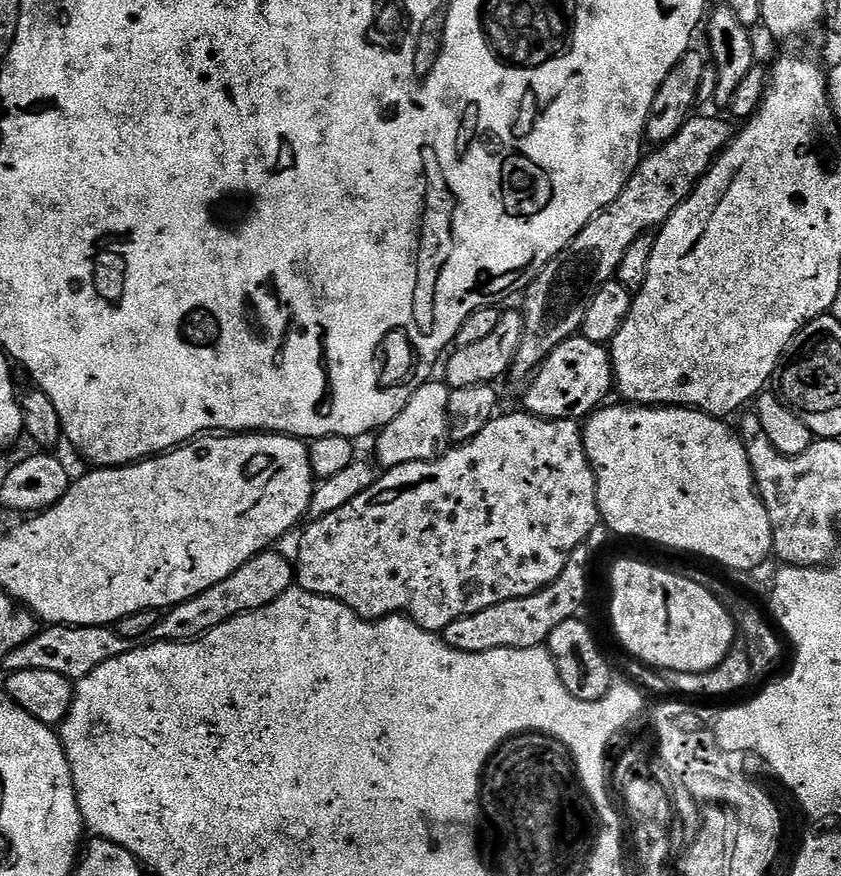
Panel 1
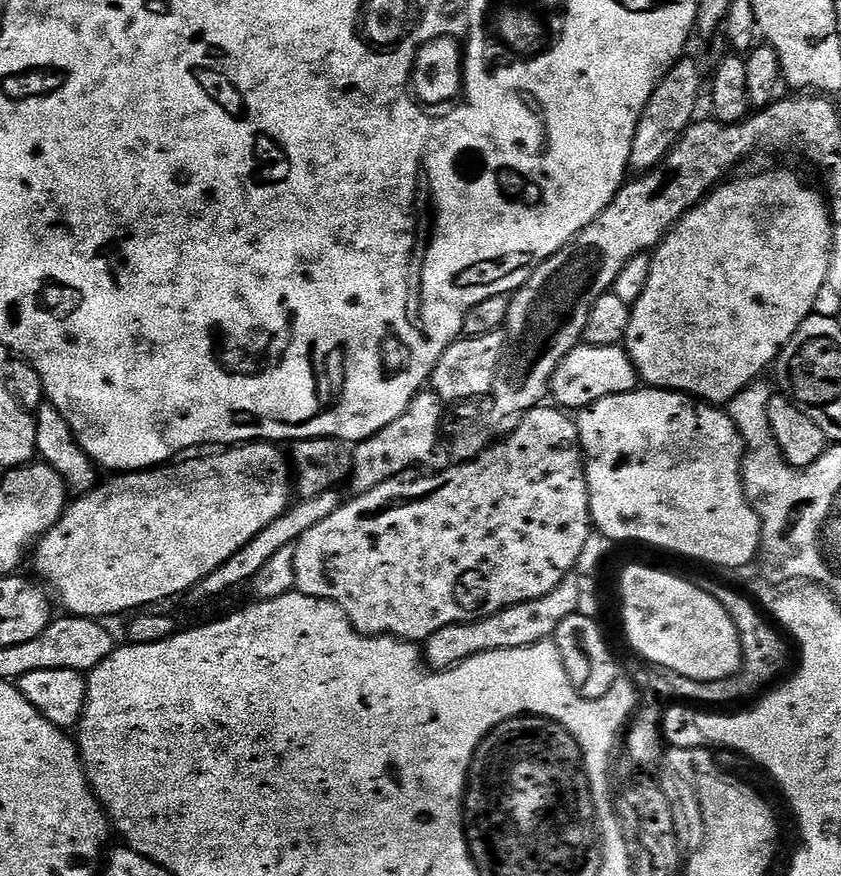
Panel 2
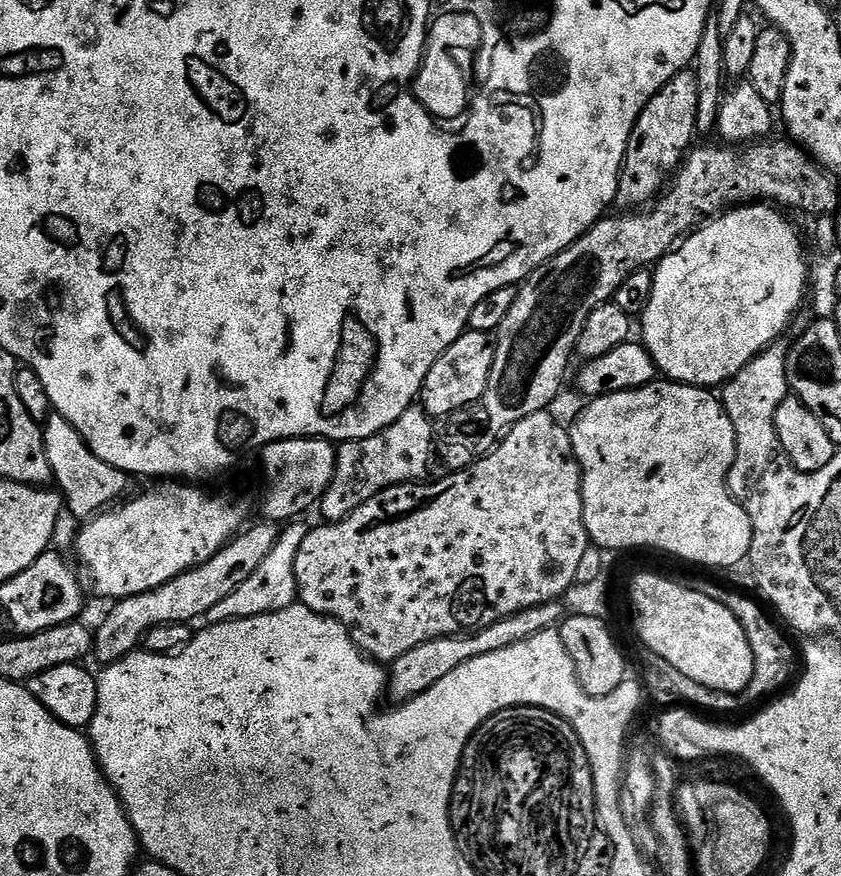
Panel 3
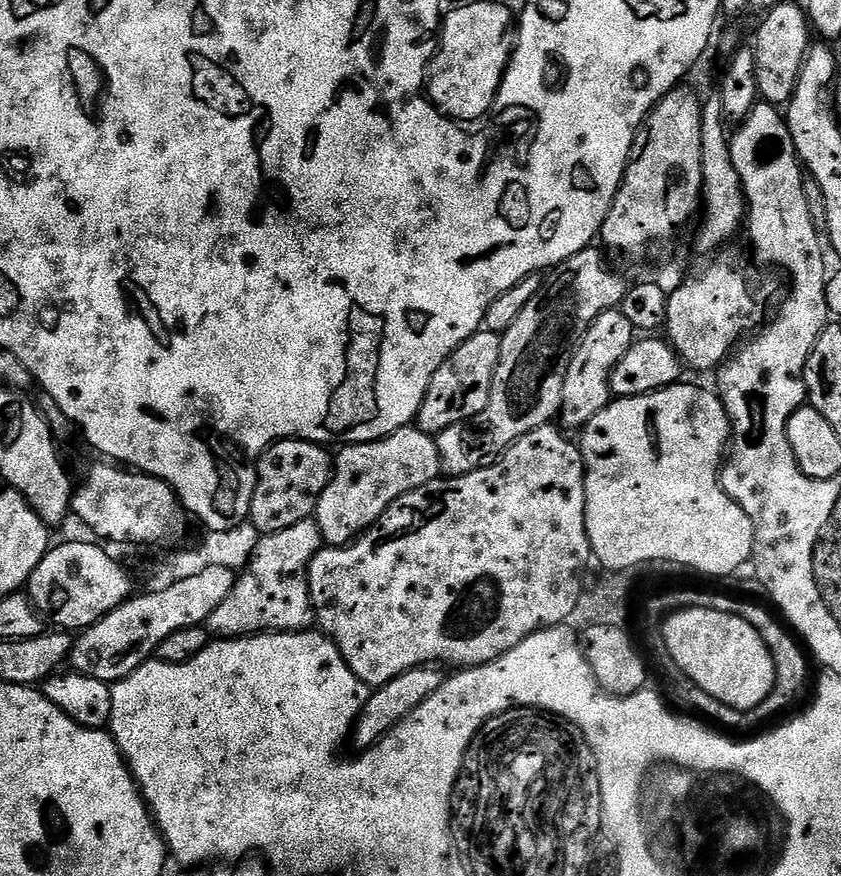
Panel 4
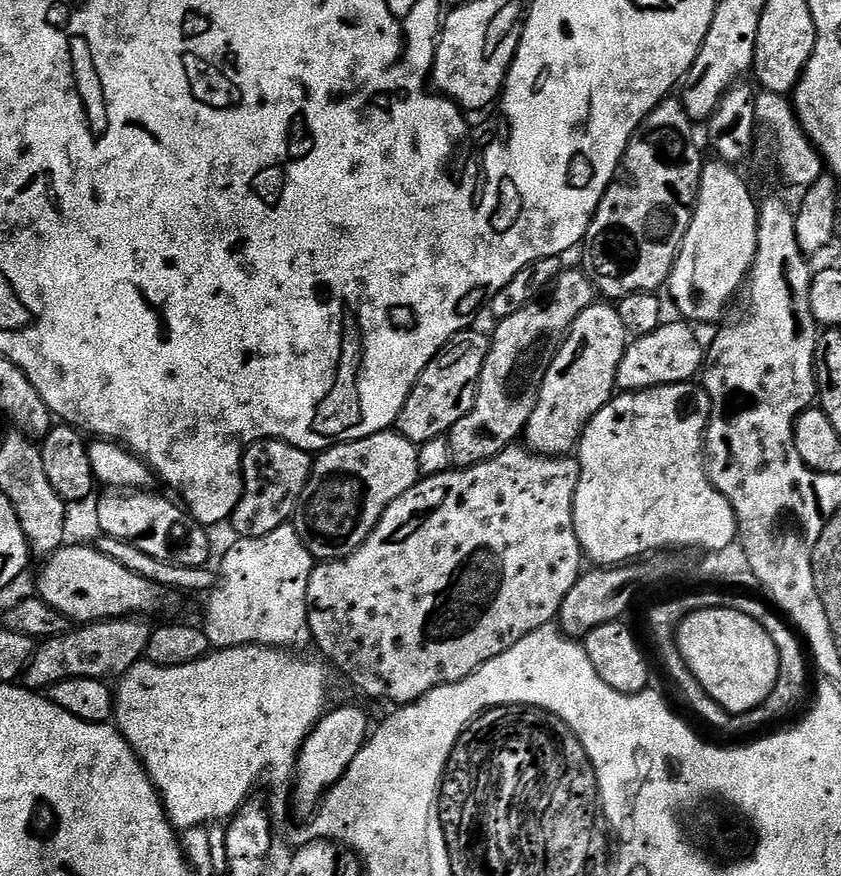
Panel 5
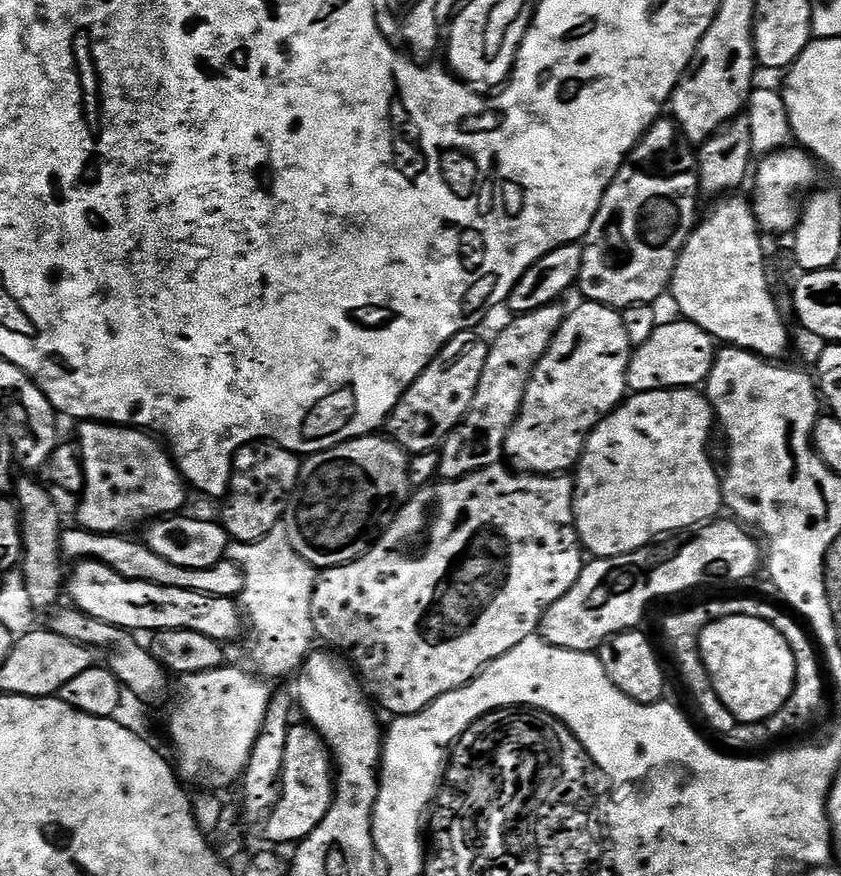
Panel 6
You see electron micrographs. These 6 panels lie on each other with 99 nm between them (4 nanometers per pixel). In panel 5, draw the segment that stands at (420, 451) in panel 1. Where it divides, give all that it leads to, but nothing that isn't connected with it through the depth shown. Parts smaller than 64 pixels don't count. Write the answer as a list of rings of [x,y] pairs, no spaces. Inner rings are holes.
[[[395,430],[379,432],[373,436],[367,436],[361,440],[351,440],[349,444],[336,444],[333,448],[325,448],[323,452],[315,457],[312,465],[312,473],[308,479],[308,485],[304,491],[304,496],[300,500],[298,509],[298,529],[300,536],[304,540],[305,546],[316,562],[327,562],[329,560],[343,560],[345,556],[349,556],[351,552],[356,552],[362,546],[362,542],[366,542],[368,535],[374,530],[374,526],[378,526],[378,522],[382,518],[382,514],[390,506],[390,502],[394,502],[394,498],[402,498],[402,494],[406,494],[406,490],[410,490],[421,479],[420,463],[418,462],[418,454],[420,453],[417,445],[411,444]]]

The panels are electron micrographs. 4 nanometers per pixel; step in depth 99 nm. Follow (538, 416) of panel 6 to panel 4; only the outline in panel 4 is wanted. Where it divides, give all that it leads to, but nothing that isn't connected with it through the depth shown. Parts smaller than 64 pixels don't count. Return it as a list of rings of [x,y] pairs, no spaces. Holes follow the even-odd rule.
[[[618,310],[603,312],[594,318],[594,322],[584,331],[578,343],[571,349],[568,356],[568,369],[564,375],[564,389],[562,402],[558,413],[558,420],[565,429],[583,429],[585,424],[592,421],[592,417],[605,408],[610,402],[610,374],[614,366],[618,366],[620,359],[630,350],[634,343],[634,330],[626,319],[626,314]]]

